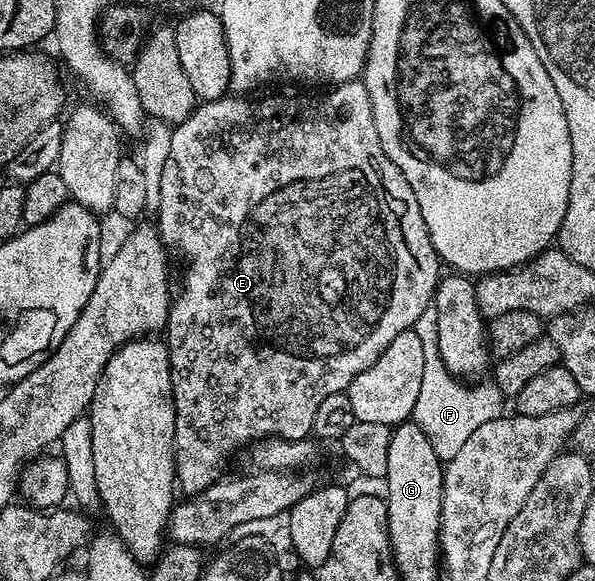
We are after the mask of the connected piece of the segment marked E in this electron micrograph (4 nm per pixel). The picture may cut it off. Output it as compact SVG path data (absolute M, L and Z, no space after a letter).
M362 79L346 80L343 84L337 84L328 87L328 92L323 92L320 96L263 96L260 100L250 100L252 97L247 94L228 94L221 97L220 100L209 100L200 103L189 114L189 118L185 118L182 122L174 125L171 129L172 142L170 143L169 158L165 161L165 170L162 171L161 179L161 204L157 213L157 227L159 235L163 237L163 243L168 249L177 251L183 254L184 260L187 262L187 269L183 272L183 285L178 285L177 291L174 293L171 309L167 315L167 326L165 329L165 343L167 345L167 353L169 354L169 362L171 363L171 389L173 390L173 398L175 399L175 478L180 489L183 488L188 497L199 495L204 492L209 486L216 484L224 475L223 472L227 468L227 455L230 452L235 452L238 448L243 448L254 445L256 442L264 439L260 432L221 432L219 424L213 420L213 412L211 412L211 404L209 402L209 394L211 394L211 382L215 382L215 378L259 378L259 386L261 386L261 396L289 396L287 398L287 406L283 406L279 418L281 418L281 434L278 439L281 440L305 440L312 435L309 422L313 422L314 416L317 415L317 406L321 406L321 398L325 398L328 394L337 394L338 392L346 392L347 388L353 382L353 378L357 378L357 374L361 374L361 370L369 370L369 366L373 366L373 362L377 362L377 358L381 358L381 354L385 350L385 346L389 346L389 342L393 342L393 338L397 338L397 334L401 334L405 330L415 328L418 325L418 320L423 315L428 315L429 309L432 307L435 299L435 287L439 285L441 279L441 261L439 255L435 252L433 242L429 238L429 230L425 226L425 218L421 218L421 206L417 206L417 198L413 194L413 190L409 186L409 182L405 178L405 174L401 174L401 170L397 165L388 163L385 150L381 146L381 138L377 136L377 122L373 120L373 102L369 102L369 90L365 90Z

